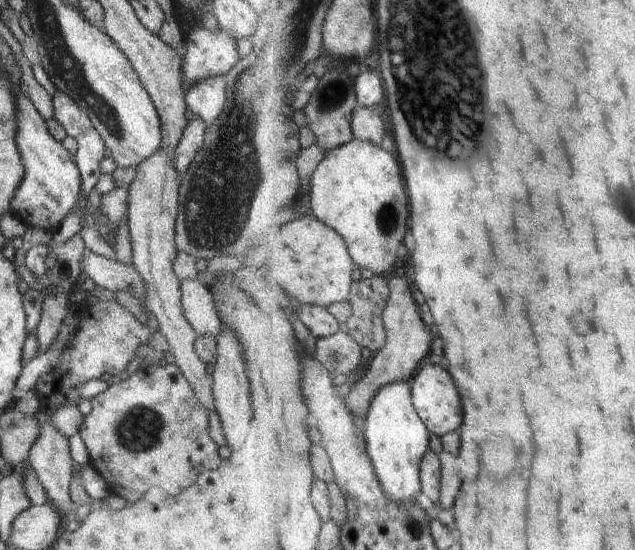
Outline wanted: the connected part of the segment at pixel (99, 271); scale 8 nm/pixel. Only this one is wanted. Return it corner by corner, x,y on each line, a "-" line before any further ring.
86,251
81,257
81,268
84,273
83,279
90,277
97,286
110,290
113,294
119,291
132,292
140,301
144,301
147,287
132,262
108,259
105,256
99,256
91,251

